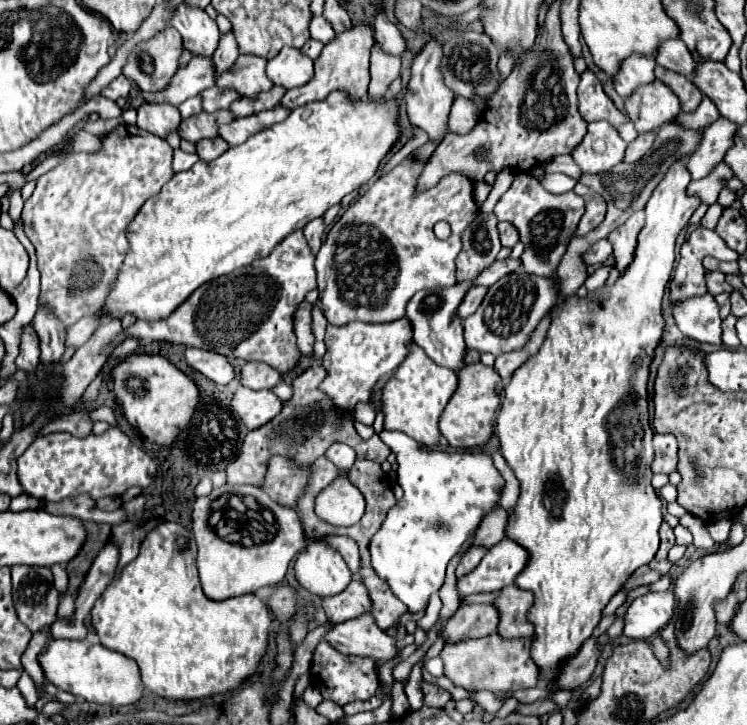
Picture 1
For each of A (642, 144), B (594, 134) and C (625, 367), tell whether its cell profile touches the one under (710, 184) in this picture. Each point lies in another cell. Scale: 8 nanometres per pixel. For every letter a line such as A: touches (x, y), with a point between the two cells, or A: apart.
A: apart
B: apart
C: touches (693, 194)

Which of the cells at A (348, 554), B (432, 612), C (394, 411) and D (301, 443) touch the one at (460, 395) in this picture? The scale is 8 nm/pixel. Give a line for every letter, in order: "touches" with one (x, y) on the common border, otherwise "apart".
A: apart
B: apart
C: touches (446, 404)
D: apart

